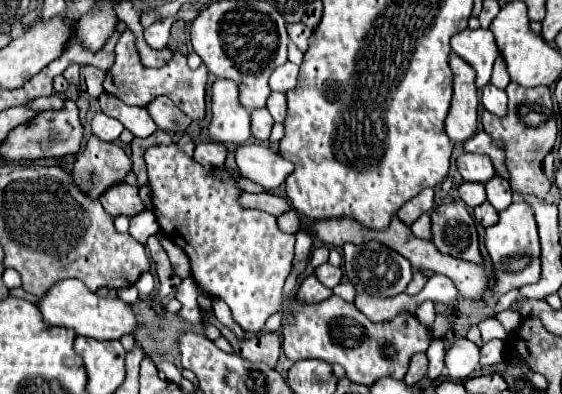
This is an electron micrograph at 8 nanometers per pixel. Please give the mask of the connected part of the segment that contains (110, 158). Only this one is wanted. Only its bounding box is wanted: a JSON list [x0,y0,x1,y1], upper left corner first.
[71,137,131,199]

